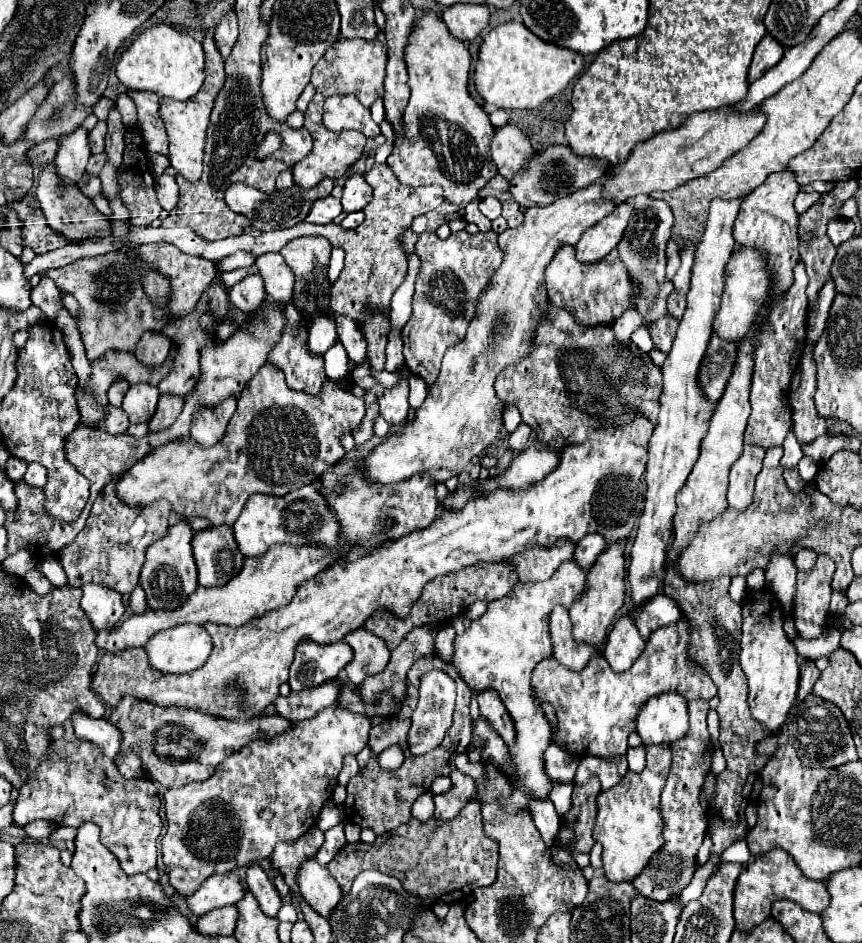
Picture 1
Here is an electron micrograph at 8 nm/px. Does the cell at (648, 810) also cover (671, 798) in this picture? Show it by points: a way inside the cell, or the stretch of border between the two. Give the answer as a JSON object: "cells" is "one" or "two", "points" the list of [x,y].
{"cells":"two","points":[[646,865],[650,861],[650,857],[656,851],[659,851],[663,845],[663,819],[659,814],[659,802],[672,764],[673,755],[669,744]]}

